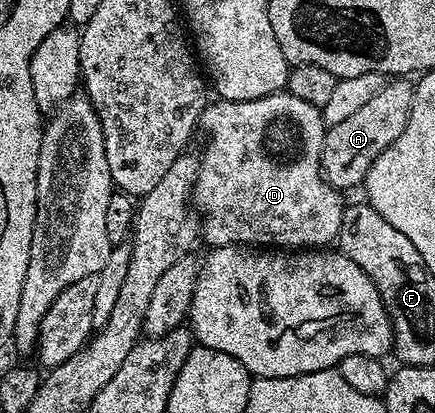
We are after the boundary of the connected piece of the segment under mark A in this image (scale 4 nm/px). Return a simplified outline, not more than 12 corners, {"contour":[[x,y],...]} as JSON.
{"contour":[[383,84],[329,127],[322,177],[361,187],[384,148],[402,137],[416,86]]}

